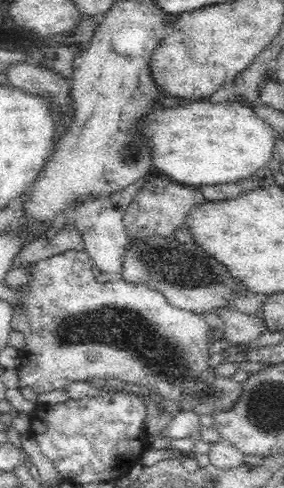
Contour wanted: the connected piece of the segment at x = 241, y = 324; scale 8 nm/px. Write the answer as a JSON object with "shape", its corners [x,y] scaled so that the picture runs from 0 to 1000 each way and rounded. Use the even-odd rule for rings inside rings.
{"shape":[[[771,629],[761,643],[789,660],[792,697],[806,705],[866,705],[944,680],[915,652],[859,643],[831,631]]]}

